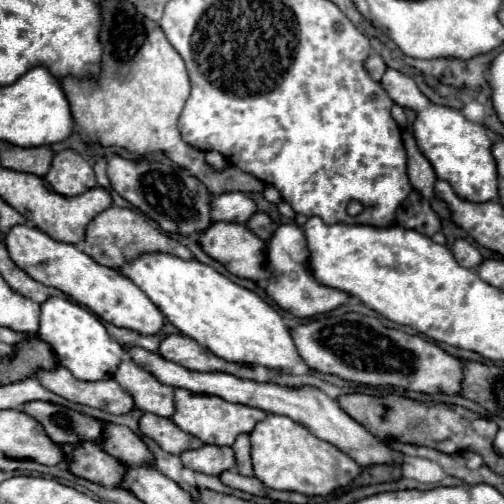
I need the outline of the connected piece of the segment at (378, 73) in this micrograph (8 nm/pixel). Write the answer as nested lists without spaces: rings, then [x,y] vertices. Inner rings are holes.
[[[368,56],[368,58],[364,60],[364,68],[366,68],[366,72],[370,74],[370,78],[378,82],[378,80],[382,78],[384,70],[386,70],[386,64],[384,64],[384,60],[382,60],[380,56]]]

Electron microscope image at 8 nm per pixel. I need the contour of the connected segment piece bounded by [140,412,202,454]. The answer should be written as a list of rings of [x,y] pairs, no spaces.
[[[148,412],[140,416],[140,432],[172,454],[182,454],[184,450],[194,450],[202,446],[202,442],[196,436],[180,430],[176,424],[172,424],[170,418],[162,418]]]

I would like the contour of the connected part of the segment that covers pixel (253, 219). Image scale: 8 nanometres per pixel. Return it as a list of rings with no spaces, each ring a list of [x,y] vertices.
[[[254,212],[252,216],[250,216],[250,220],[246,222],[246,226],[258,236],[258,238],[262,238],[262,240],[268,240],[270,238],[270,234],[274,232],[274,222],[270,220],[270,216],[268,214],[264,214],[264,212]]]

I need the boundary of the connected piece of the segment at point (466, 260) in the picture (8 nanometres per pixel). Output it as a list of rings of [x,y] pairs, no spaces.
[[[458,238],[458,240],[454,240],[454,244],[452,244],[452,254],[454,254],[454,258],[456,258],[456,262],[460,264],[460,266],[464,266],[464,268],[478,268],[478,264],[484,260],[482,258],[482,254],[480,254],[480,250],[476,248],[476,246],[472,246],[468,240],[464,240],[464,238]]]

